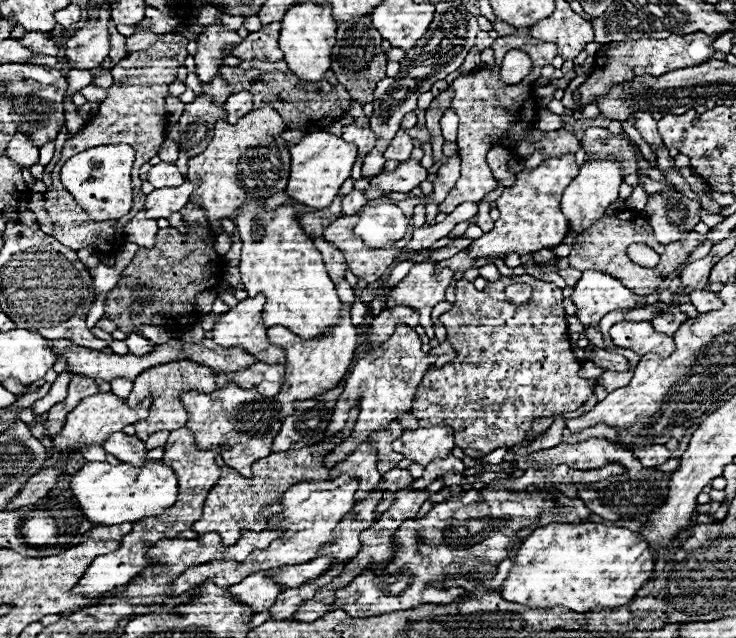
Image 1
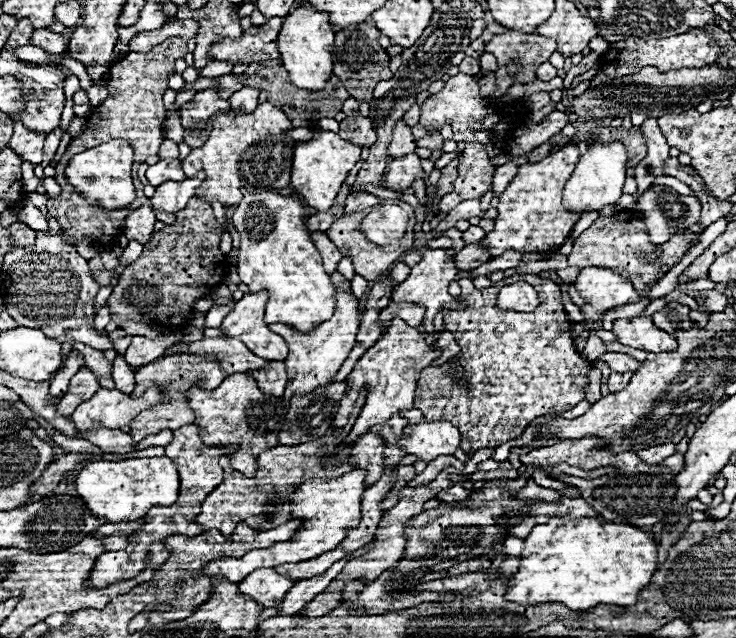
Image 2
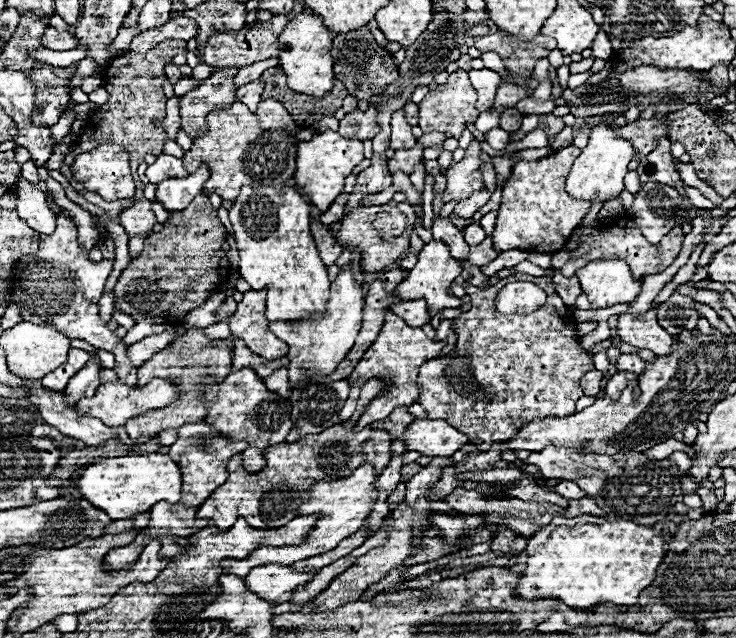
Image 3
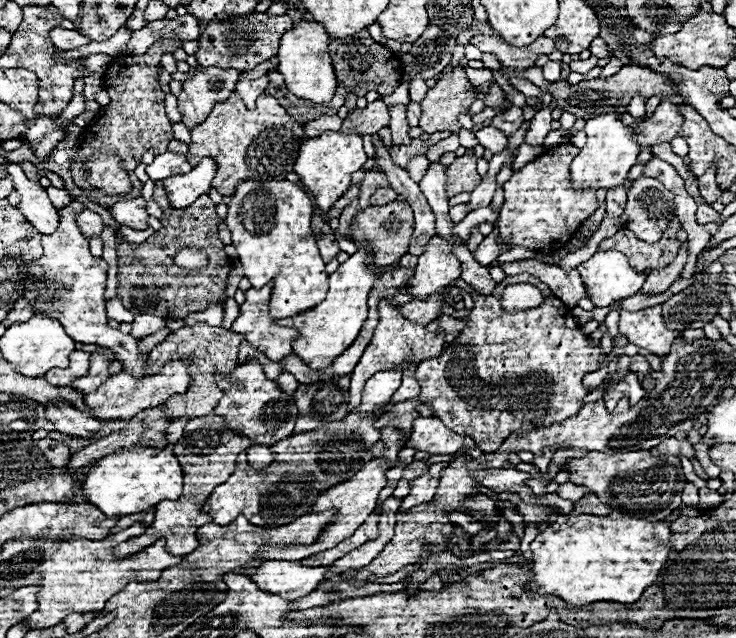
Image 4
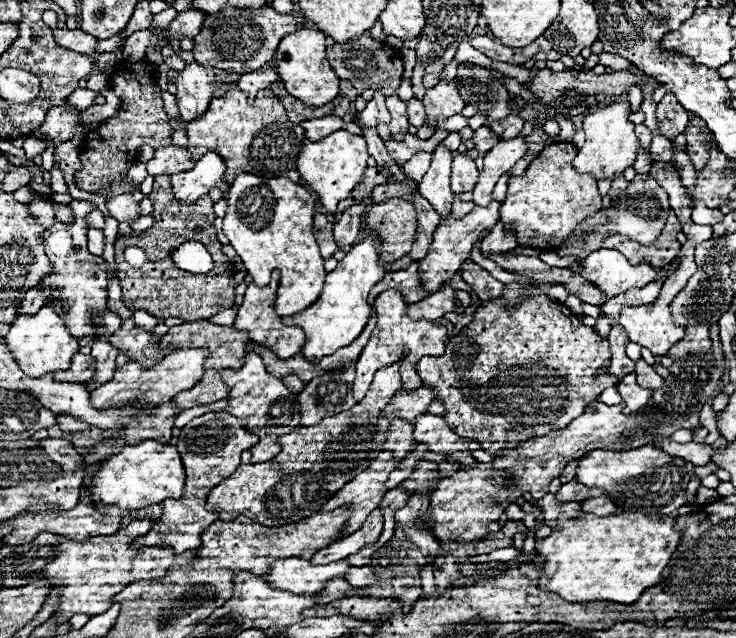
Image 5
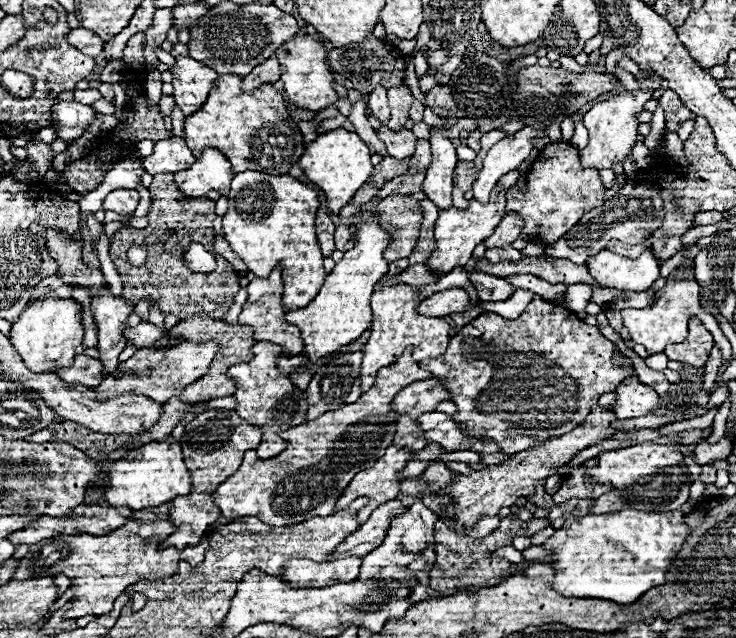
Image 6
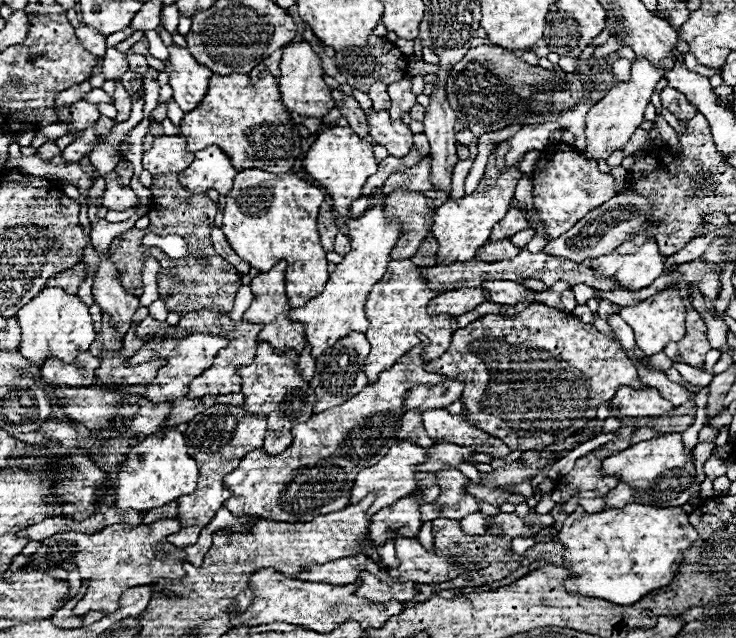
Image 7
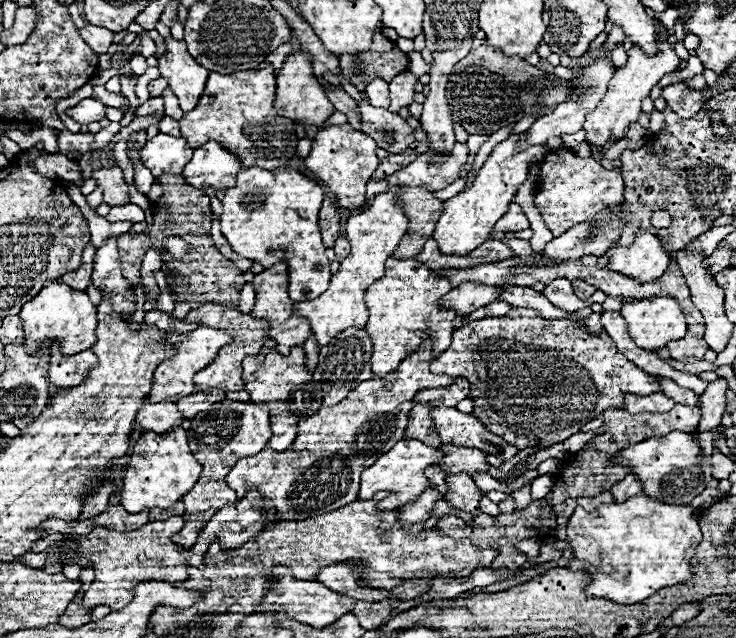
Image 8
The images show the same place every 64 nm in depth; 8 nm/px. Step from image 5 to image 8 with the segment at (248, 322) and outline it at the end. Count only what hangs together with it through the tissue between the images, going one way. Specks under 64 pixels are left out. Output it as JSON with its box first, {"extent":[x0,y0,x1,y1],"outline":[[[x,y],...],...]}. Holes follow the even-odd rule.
{"extent":[252,262,310,356],"outline":[[[278,262],[272,268],[256,274],[254,290],[256,290],[256,304],[252,308],[252,316],[260,316],[270,322],[270,338],[276,342],[276,350],[288,356],[292,346],[302,346],[310,336],[310,322],[304,316],[294,314],[294,300],[290,300],[288,296],[288,264]]]}

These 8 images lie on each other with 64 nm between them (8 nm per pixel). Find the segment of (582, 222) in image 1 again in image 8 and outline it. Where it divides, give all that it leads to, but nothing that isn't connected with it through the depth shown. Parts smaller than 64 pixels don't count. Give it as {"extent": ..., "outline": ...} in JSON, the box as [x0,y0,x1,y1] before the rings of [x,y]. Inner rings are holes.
{"extent":[584,40,682,148],"outline":[[[658,40],[658,52],[654,56],[648,56],[638,46],[632,46],[628,50],[626,64],[614,72],[604,100],[598,104],[598,108],[594,112],[590,112],[586,116],[586,122],[584,122],[586,142],[592,144],[592,146],[600,146],[602,148],[610,140],[610,136],[624,138],[628,124],[638,120],[642,98],[646,98],[650,94],[650,90],[658,84],[658,80],[664,74],[676,72],[680,62],[682,60],[676,56],[676,52],[674,52],[674,48],[672,48],[672,44],[668,40]]]}

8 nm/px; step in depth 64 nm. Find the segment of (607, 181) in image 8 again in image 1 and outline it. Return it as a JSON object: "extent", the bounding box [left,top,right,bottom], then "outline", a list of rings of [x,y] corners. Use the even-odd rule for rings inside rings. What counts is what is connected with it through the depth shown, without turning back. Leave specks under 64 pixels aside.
{"extent":[468,154,579,256],"outline":[[[564,154],[560,158],[548,158],[538,168],[522,170],[516,176],[516,184],[506,188],[502,196],[496,200],[496,208],[500,210],[500,218],[494,224],[494,230],[474,240],[468,250],[472,256],[506,256],[510,252],[528,254],[542,248],[554,248],[562,244],[568,234],[568,220],[560,212],[560,194],[579,172],[574,154]]]}

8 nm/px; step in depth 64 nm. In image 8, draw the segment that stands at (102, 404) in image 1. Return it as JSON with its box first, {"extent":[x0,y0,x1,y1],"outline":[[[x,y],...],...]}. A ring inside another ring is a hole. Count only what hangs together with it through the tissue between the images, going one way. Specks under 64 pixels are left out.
{"extent":[148,326,232,402],"outline":[[[200,326],[194,332],[188,332],[184,336],[172,336],[172,340],[168,340],[172,344],[176,344],[176,356],[164,360],[156,370],[154,370],[154,378],[152,378],[152,390],[148,394],[148,398],[152,402],[160,402],[160,400],[178,400],[184,396],[190,396],[194,392],[194,374],[200,372],[200,368],[206,368],[208,364],[212,364],[212,360],[216,358],[216,352],[224,346],[232,342],[232,336],[224,330],[216,330],[210,326]],[[176,384],[176,386],[170,386]]]}

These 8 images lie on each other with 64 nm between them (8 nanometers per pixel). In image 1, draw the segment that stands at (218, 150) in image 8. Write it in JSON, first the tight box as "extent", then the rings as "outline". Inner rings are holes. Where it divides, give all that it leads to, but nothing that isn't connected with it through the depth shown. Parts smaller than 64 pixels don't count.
{"extent":[146,182,198,220],"outline":[[[184,182],[180,186],[166,186],[166,188],[158,188],[152,194],[146,196],[146,212],[148,216],[152,216],[154,220],[158,218],[168,218],[174,212],[180,212],[186,202],[188,196],[198,188],[196,182]]]}

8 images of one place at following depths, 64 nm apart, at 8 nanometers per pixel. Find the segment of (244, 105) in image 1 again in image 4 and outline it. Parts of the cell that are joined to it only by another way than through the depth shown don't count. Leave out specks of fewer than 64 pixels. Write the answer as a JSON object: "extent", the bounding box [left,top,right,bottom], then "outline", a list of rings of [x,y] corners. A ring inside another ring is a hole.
{"extent":[236,76,270,108],"outline":[[[260,76],[256,80],[250,80],[250,78],[242,78],[238,80],[236,84],[236,92],[240,92],[240,96],[244,96],[244,102],[248,104],[248,108],[254,108],[254,102],[256,102],[256,96],[260,96],[260,92],[266,90],[270,82],[270,76]]]}

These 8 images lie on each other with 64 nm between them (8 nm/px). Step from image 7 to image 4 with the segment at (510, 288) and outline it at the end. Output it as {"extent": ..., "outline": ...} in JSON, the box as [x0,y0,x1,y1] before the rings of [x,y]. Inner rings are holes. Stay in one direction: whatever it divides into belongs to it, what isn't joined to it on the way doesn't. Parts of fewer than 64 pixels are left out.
{"extent":[456,244,496,294],"outline":[[[456,244],[456,256],[460,260],[462,269],[460,278],[466,284],[470,284],[478,294],[494,294],[496,282],[490,278],[490,272],[472,258],[470,250]]]}

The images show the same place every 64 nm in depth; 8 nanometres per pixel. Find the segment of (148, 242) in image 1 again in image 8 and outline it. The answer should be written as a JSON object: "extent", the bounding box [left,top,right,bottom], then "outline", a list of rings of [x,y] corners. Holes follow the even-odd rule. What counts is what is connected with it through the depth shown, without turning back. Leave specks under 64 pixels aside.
{"extent":[90,166,128,206],"outline":[[[112,166],[112,168],[98,168],[98,170],[92,170],[90,178],[96,182],[98,188],[102,188],[102,194],[104,194],[104,202],[110,204],[110,206],[124,206],[128,204],[128,184],[124,182],[124,176],[122,176],[122,168],[118,166]]]}

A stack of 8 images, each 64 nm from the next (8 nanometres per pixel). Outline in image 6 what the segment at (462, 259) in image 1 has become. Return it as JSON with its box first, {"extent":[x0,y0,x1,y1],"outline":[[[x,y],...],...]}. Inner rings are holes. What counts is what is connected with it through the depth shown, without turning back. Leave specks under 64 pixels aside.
{"extent":[484,212,524,248],"outline":[[[510,212],[510,214],[506,214],[504,220],[496,226],[494,234],[492,234],[488,240],[484,240],[484,246],[486,246],[486,248],[510,246],[510,244],[518,238],[518,234],[522,232],[522,228],[524,228],[524,222],[522,222],[520,214]]]}

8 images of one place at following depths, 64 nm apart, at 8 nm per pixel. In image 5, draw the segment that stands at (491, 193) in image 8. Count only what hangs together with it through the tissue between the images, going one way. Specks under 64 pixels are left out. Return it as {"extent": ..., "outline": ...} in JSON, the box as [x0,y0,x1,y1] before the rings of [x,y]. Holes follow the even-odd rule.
{"extent":[420,200,502,292],"outline":[[[492,200],[488,206],[474,206],[472,212],[462,216],[462,218],[454,218],[450,214],[450,216],[440,220],[440,224],[434,232],[434,242],[428,250],[428,256],[424,260],[420,260],[420,278],[422,278],[422,284],[428,292],[440,290],[442,282],[448,280],[450,276],[454,276],[460,270],[462,262],[470,258],[472,246],[478,240],[482,240],[482,232],[492,230],[492,226],[500,220],[500,206],[502,206],[502,202]]]}

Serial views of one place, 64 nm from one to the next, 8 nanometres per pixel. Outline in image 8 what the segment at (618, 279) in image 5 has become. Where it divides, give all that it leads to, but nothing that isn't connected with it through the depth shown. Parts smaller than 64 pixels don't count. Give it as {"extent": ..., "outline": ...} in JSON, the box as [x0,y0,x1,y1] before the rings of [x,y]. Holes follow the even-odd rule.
{"extent":[600,230,670,280],"outline":[[[638,230],[636,238],[630,246],[614,244],[604,256],[600,256],[600,264],[604,268],[612,268],[612,272],[624,272],[624,276],[636,276],[636,280],[656,280],[668,268],[670,254],[662,248],[658,236]]]}

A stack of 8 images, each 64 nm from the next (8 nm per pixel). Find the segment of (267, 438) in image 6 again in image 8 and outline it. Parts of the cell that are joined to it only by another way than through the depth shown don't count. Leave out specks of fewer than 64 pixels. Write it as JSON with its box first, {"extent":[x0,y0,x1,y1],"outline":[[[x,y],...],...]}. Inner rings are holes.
{"extent":[244,340,322,450],"outline":[[[268,340],[262,346],[262,358],[256,360],[252,368],[244,370],[246,390],[250,392],[250,400],[266,402],[272,412],[272,440],[268,442],[274,450],[288,448],[296,438],[296,426],[302,418],[312,416],[322,406],[322,388],[320,382],[314,380],[314,372],[306,370],[304,350],[292,348],[290,356],[282,356],[276,352],[276,344]]]}

